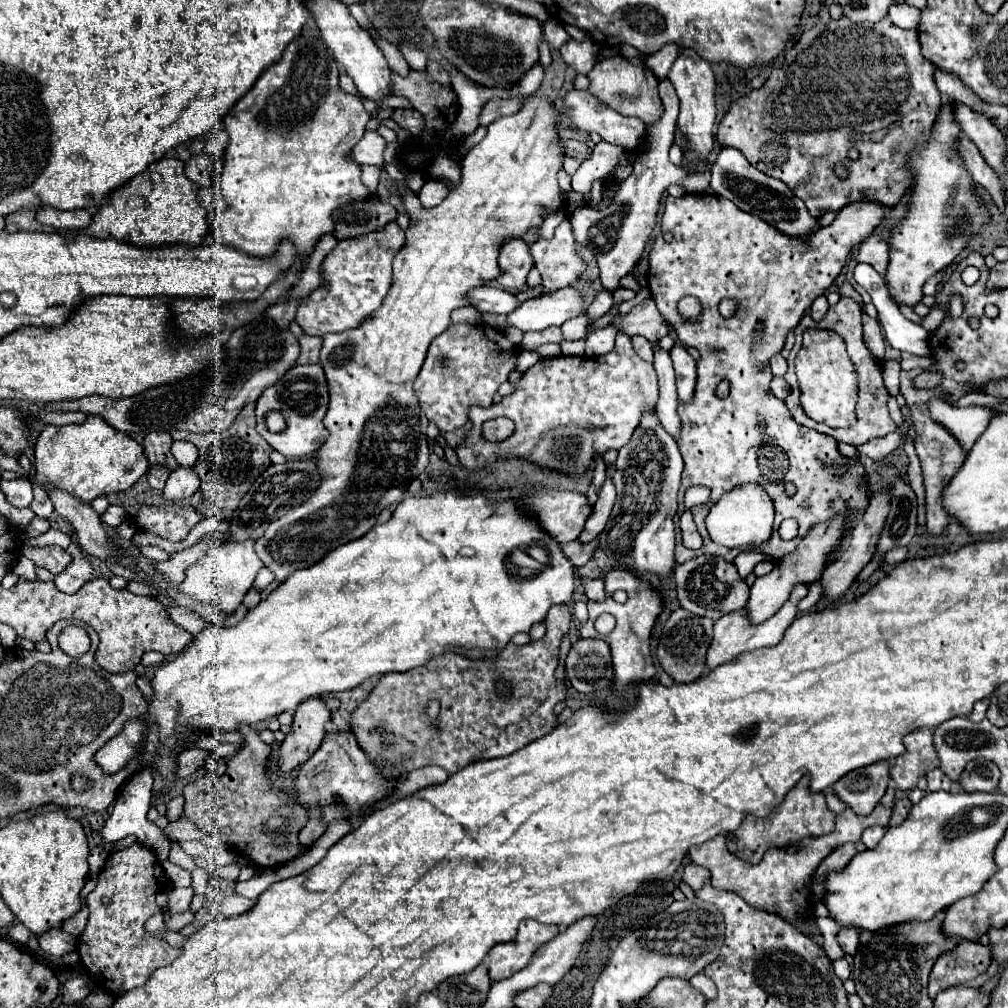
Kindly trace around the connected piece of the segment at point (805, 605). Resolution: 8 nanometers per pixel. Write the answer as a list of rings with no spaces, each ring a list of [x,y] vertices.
[[[819,582],[812,583],[809,589],[808,596],[798,604],[798,610],[800,610],[800,612],[810,610],[822,597],[822,587]]]

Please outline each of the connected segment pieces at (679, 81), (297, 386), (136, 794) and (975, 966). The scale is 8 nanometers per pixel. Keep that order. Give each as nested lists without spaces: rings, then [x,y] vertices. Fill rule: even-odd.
[[[682,48],[668,72],[668,80],[674,84],[674,90],[680,98],[678,130],[688,138],[690,160],[706,158],[714,148],[714,120],[716,120],[716,102],[714,102],[716,82],[714,82],[712,68],[692,48]]]
[[[306,364],[306,366],[292,366],[288,374],[276,386],[270,386],[264,390],[256,404],[256,418],[258,418],[258,434],[278,452],[282,452],[288,458],[308,458],[320,444],[328,438],[328,430],[322,424],[322,418],[328,410],[328,384],[326,376],[320,364]],[[278,410],[284,420],[286,428],[280,434],[270,434],[266,428],[266,414]]]
[[[149,768],[140,770],[132,775],[132,778],[118,790],[118,798],[114,802],[114,810],[112,810],[112,816],[108,818],[108,822],[104,824],[104,830],[102,830],[102,840],[104,840],[104,846],[108,848],[110,844],[108,842],[116,842],[116,840],[122,840],[130,834],[136,836],[136,840],[144,846],[148,846],[156,858],[160,862],[164,862],[168,858],[168,852],[170,852],[170,840],[164,836],[164,832],[148,820],[148,808],[150,808],[150,801],[152,797],[152,785],[153,776]]]
[[[962,940],[956,948],[940,954],[940,958],[936,960],[930,972],[928,996],[934,1000],[938,992],[946,990],[948,986],[958,986],[968,980],[974,980],[976,976],[984,974],[988,966],[990,948],[980,942]]]

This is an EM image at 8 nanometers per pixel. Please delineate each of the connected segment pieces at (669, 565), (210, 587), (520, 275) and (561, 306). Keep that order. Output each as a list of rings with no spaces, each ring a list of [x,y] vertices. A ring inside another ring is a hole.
[[[644,414],[640,426],[634,430],[630,442],[620,448],[616,472],[616,502],[606,528],[600,532],[600,550],[612,560],[616,568],[636,574],[650,572],[666,578],[674,566],[674,514],[676,494],[680,488],[684,462],[674,438],[660,426],[656,414]]]
[[[254,540],[222,542],[214,548],[208,548],[206,556],[200,558],[196,564],[192,564],[186,570],[186,578],[178,588],[184,594],[188,594],[204,604],[210,604],[228,616],[232,612],[236,612],[236,608],[242,604],[244,594],[252,588],[254,578],[262,566],[264,564],[260,562],[260,558],[254,552]]]
[[[506,238],[500,248],[498,248],[498,266],[500,266],[500,274],[496,278],[498,284],[502,284],[506,290],[522,290],[522,286],[526,284],[526,276],[530,272],[530,268],[534,266],[532,256],[528,254],[528,246],[526,242],[518,240],[518,238]]]
[[[560,288],[556,292],[520,302],[520,306],[512,310],[506,318],[508,326],[514,326],[526,334],[544,330],[548,326],[562,326],[568,318],[576,318],[580,312],[580,294],[574,288]]]

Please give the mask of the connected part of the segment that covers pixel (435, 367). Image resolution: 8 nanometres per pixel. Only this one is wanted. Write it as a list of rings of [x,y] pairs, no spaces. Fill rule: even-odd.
[[[452,324],[444,334],[432,340],[426,360],[422,364],[420,374],[414,380],[414,392],[420,402],[420,408],[424,410],[424,416],[434,422],[442,432],[446,430],[458,430],[468,422],[468,408],[478,404],[478,406],[488,406],[492,404],[492,398],[502,382],[508,380],[508,374],[516,366],[516,348],[508,342],[508,338],[494,328],[488,326],[470,326],[470,324]]]

